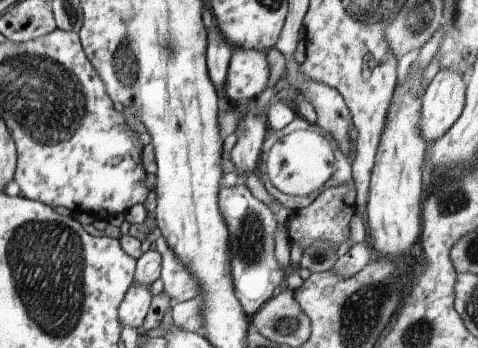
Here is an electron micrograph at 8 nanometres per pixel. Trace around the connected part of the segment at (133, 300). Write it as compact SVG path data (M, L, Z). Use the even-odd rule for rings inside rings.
M133 283L119 304L118 315L121 325L129 325L142 331L151 300L151 285Z

